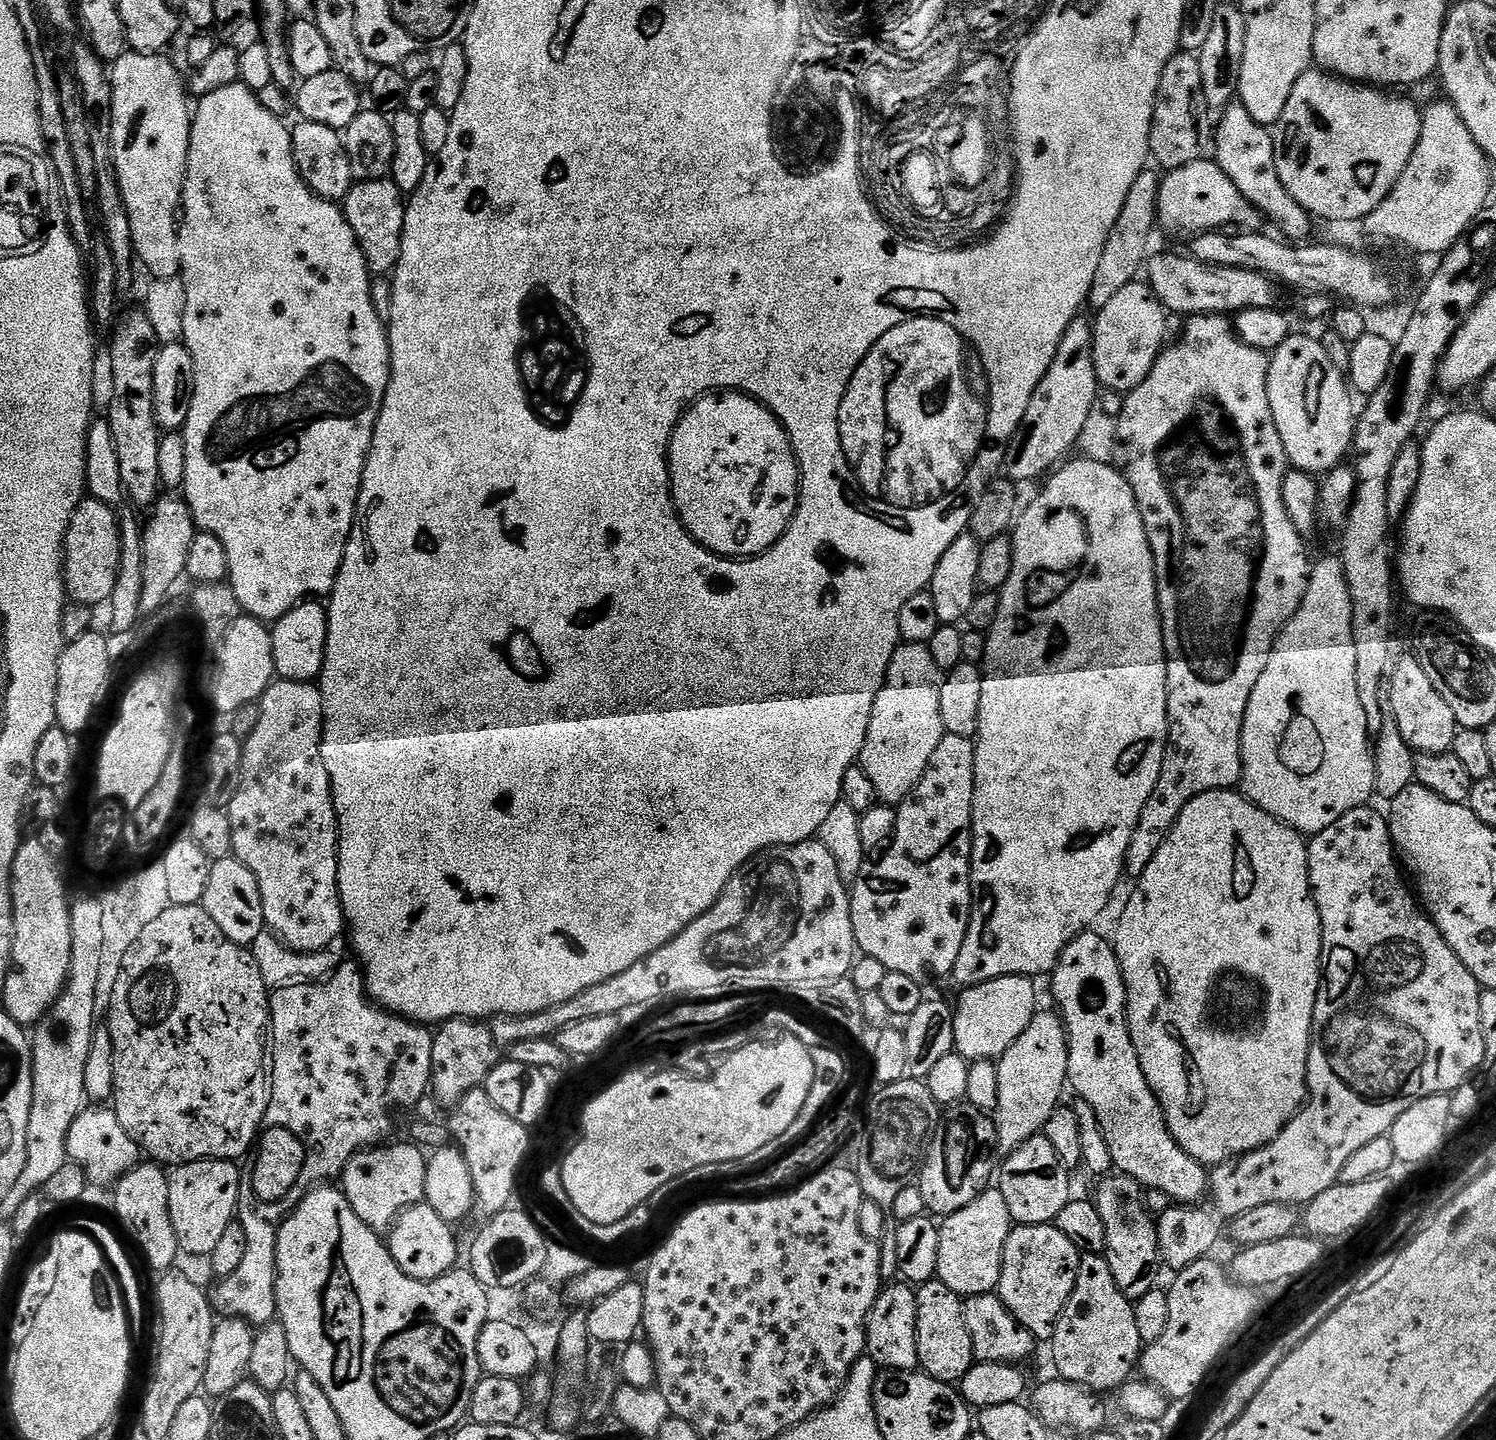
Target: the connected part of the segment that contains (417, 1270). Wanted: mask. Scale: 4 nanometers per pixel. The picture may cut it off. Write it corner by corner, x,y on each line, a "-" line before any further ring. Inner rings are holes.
426,1202
407,1208
392,1226
386,1240
394,1262
398,1262
402,1274
415,1280
437,1280
447,1272
453,1271
457,1267
456,1255
459,1254
460,1248
456,1245
456,1236
452,1233
452,1228
453,1225

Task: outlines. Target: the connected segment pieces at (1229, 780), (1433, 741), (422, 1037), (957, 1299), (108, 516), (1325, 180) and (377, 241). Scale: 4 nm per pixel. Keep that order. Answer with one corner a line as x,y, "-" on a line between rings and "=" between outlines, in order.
1193,316
1183,325
1178,337
1180,341
1177,344
1169,343
1161,351
1148,377
1125,395
1122,414
1116,421
1118,464
1134,490
1134,498
1138,502
1138,510
1144,519
1146,534
1154,554
1160,621
1164,631
1164,648
1168,651
1168,722
1171,750
1164,756
1158,786
1154,786
1154,794
1150,794
1142,810
1142,818
1138,818
1130,850
1126,850
1124,871
1129,877
1132,875
1132,878
1139,878
1146,866
1154,862
1154,854
1158,854
1162,842
1168,837
1168,831
1176,825
1182,810
1191,800
1198,798
1198,794
1206,794
1219,788
1235,789
1241,783
1244,763
1240,753
1240,739
1244,729
1246,706
1250,702
1250,694
1254,694
1254,686
1258,686
1258,678
1262,678
1262,670
1266,670
1266,662
1270,662
1277,636
1288,625
1288,619
1298,610
1306,594
1310,575
1310,559
1308,560
1308,552
1304,549
1305,537
1294,526
1286,510
1286,502
1282,502
1284,476
1290,471
1290,465
1286,450
1282,446
1282,438
1278,434
1278,426
1274,422
1274,414
1270,410
1269,353
1259,352
1257,348
1244,342
1228,316
=
1408,654
1395,661
1390,683
1386,688
1386,700
1390,705
1390,715
1398,722
1398,731
1402,733
1402,738
1406,738
1413,753
1442,754
1452,751
1458,731
1454,710
1450,710
1446,698
1438,694
1434,682
1430,682
1430,677
1426,670
1422,670
1415,655
=
355,959
348,960
339,965
331,976
323,982
310,984
285,984
277,988
270,996
270,1087
272,1101
264,1115
267,1123
274,1126
286,1126
289,1130
300,1133
302,1142
309,1151
308,1169
302,1181
302,1193
307,1194
313,1188
332,1182
335,1178
343,1177
344,1168
352,1161
353,1156
361,1150
371,1150
393,1139
392,1131
396,1128
396,1120
392,1117
395,1108
413,1108
419,1105
420,1099
429,1095
432,1083
432,1051
434,1050
434,1032
431,1027
415,1024
405,1016
396,1016
387,1012
379,1004
373,1002
368,995
368,986
364,969
=
938,1279
928,1280
916,1288
916,1305
918,1306
918,1362
920,1368
930,1378
938,1378
938,1382
959,1385
960,1379
977,1363
974,1354
974,1342
968,1329
968,1313
965,1301
950,1286
=
85,498
70,518
69,533
62,537
64,586
69,597
80,604
111,601
120,569
120,522
113,505
=
1309,70
1298,78
1282,118
1274,125
1272,141
1282,186
1313,217
1362,222
1394,190
1394,182
1402,178
1402,170
1406,170
1406,162
1410,162
1418,146
1424,117
1415,99
1391,96
1388,92
1391,91
1345,80
1323,70
=
391,178
362,180
353,183
350,194
346,194
342,202
342,207
346,222
350,222
350,230
354,230
354,238
358,238
362,246
369,273
376,278
395,273
402,254
405,193
401,192

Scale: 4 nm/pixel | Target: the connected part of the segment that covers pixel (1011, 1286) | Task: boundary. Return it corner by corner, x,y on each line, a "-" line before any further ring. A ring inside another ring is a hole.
1016,1224
1006,1238
998,1295
1013,1318
1037,1341
1051,1341
1062,1310
1074,1290
1082,1253
1074,1242
1050,1224

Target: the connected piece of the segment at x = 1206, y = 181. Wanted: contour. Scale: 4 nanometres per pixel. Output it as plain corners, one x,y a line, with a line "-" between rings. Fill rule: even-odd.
1215,159
1195,160
1181,168
1173,168
1160,181
1158,194
1158,224
1172,236
1195,238
1212,234
1227,223
1237,223
1242,230
1261,227
1262,215
1253,204
1226,178

